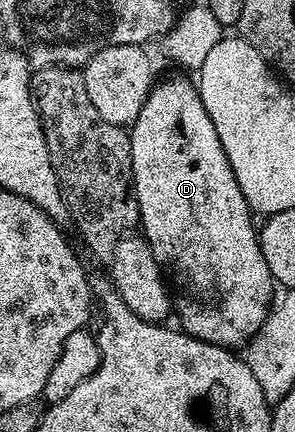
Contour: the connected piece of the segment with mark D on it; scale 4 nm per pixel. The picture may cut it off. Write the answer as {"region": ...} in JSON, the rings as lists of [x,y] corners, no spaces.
{"region":[[[167,78],[164,82],[156,81],[151,91],[147,93],[145,104],[137,116],[137,120],[129,127],[131,135],[131,159],[133,160],[133,176],[131,181],[135,192],[135,199],[139,201],[139,226],[142,237],[146,238],[153,256],[158,260],[160,267],[168,275],[175,277],[179,290],[183,295],[177,298],[178,325],[183,333],[191,334],[202,342],[208,342],[214,346],[225,346],[228,348],[239,348],[254,338],[256,332],[263,326],[263,321],[273,309],[273,298],[271,293],[277,290],[276,283],[270,274],[269,266],[262,255],[262,248],[259,246],[259,234],[257,226],[251,223],[253,211],[247,205],[245,196],[237,184],[237,176],[233,176],[233,168],[225,156],[225,148],[217,136],[217,128],[213,128],[213,120],[209,120],[209,112],[205,112],[205,104],[199,95],[199,87],[194,81],[187,78]]]}

